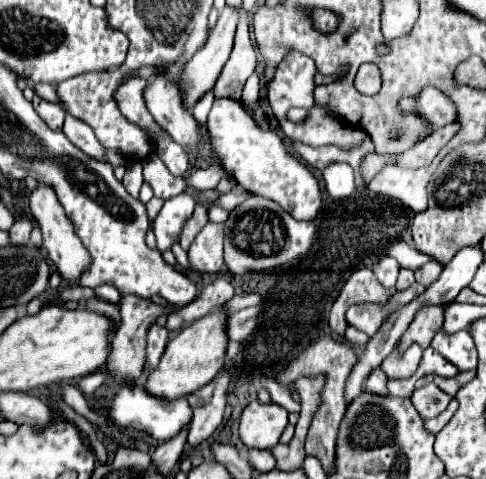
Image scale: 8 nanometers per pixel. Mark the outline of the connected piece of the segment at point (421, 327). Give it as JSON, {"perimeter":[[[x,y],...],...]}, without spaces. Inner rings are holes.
{"perimeter":[[[424,306],[410,328],[404,332],[400,340],[400,352],[406,352],[410,344],[418,344],[420,348],[428,348],[432,342],[432,336],[436,334],[436,328],[442,328],[444,322],[444,308],[442,306]]]}

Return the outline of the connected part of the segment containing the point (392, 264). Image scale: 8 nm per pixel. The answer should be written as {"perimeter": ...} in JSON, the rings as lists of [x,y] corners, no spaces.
{"perimeter":[[[384,256],[380,258],[378,262],[374,262],[374,274],[378,278],[378,282],[384,286],[384,288],[390,288],[396,284],[396,276],[398,276],[398,262],[392,260],[390,256]]]}

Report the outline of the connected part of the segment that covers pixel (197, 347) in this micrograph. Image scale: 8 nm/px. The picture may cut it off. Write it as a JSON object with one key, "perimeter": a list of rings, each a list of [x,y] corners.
{"perimeter":[[[216,308],[210,314],[192,322],[188,328],[182,328],[174,338],[170,338],[164,356],[160,358],[160,364],[154,370],[150,370],[144,390],[156,398],[172,400],[172,398],[188,396],[200,390],[202,386],[206,386],[224,366],[224,354],[228,344],[226,320],[228,320],[228,312]]]}

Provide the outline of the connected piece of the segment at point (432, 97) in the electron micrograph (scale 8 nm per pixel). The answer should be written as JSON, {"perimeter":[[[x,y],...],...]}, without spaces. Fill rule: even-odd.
{"perimeter":[[[424,88],[416,100],[402,100],[400,106],[404,110],[410,110],[416,106],[420,114],[430,122],[432,130],[438,130],[456,120],[454,104],[436,88]]]}

